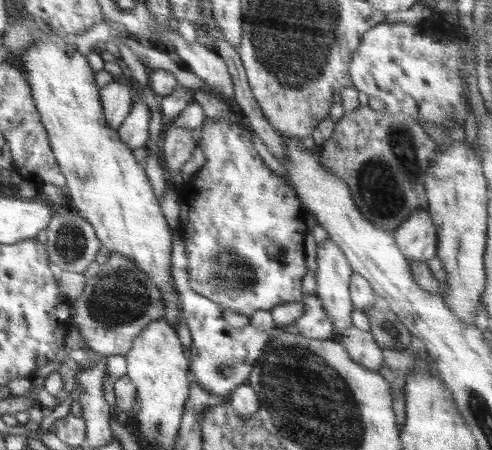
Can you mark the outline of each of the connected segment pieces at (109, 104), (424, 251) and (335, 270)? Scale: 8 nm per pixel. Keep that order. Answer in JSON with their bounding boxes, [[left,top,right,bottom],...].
[[100,80,138,130],[394,209,437,261],[315,238,353,342]]

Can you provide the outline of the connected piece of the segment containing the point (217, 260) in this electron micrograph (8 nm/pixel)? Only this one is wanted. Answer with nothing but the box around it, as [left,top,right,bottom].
[178,117,308,318]

